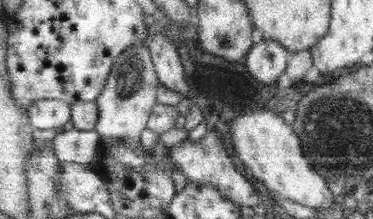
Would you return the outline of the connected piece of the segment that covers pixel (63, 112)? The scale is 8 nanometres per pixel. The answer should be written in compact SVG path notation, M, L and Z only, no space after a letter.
M39 99L29 108L31 125L36 129L58 129L72 122L73 107L58 99Z

